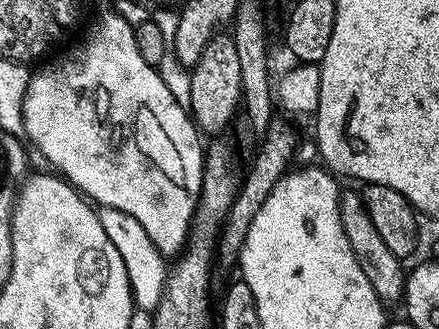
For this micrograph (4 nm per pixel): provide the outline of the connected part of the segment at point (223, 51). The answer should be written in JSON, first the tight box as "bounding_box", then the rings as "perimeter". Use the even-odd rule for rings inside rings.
{"bounding_box":[188,35,242,135],"perimeter":[[[216,35],[204,47],[200,59],[189,70],[190,101],[188,112],[194,118],[194,124],[203,134],[218,135],[240,109],[242,100],[241,73],[239,56],[236,55],[236,45],[230,35]]]}

